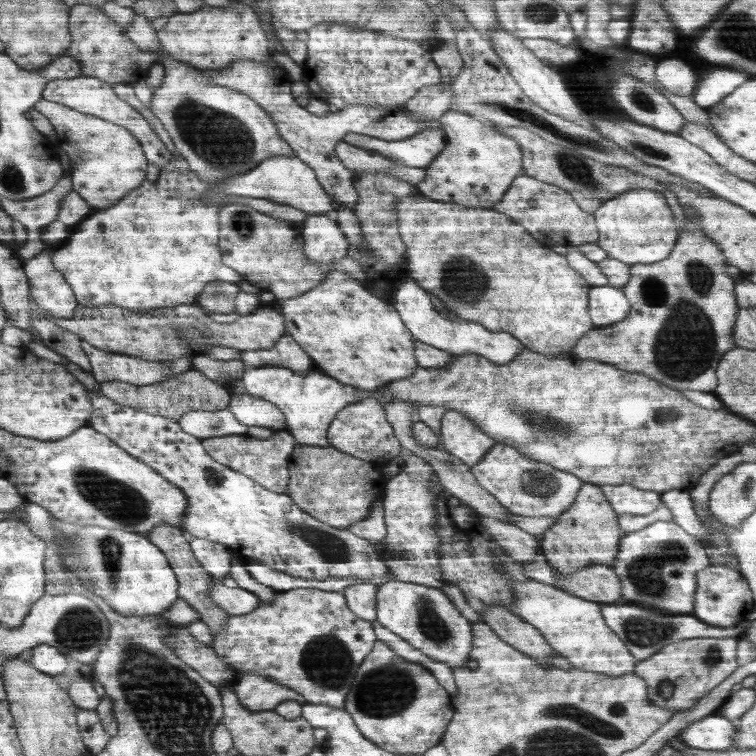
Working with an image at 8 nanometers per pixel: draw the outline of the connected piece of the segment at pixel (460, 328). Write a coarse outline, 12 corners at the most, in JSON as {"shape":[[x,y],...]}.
{"shape":[[406,278],[393,304],[415,340],[453,356],[508,364],[527,348],[511,334],[447,320]]}

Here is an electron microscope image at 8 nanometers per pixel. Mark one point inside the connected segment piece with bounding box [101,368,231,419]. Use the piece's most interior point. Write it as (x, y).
(192, 391)

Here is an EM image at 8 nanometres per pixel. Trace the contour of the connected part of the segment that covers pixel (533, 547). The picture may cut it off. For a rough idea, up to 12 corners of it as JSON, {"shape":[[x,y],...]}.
{"shape":[[482,517],[481,524],[518,563],[532,562],[543,535]]}

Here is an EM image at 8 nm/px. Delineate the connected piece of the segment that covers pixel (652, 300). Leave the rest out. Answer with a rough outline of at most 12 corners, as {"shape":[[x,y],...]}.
{"shape":[[694,210],[570,353],[715,392],[740,306]]}

